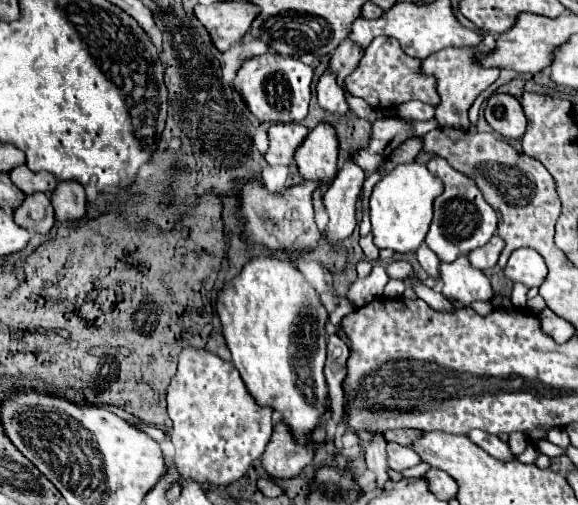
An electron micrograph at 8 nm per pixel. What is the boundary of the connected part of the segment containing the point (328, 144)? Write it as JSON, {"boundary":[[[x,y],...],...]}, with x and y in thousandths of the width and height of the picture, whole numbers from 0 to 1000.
{"boundary":[[[550,246],[516,289],[509,317],[526,356],[543,356],[564,368],[581,349],[581,309],[585,273],[578,253],[567,246]]]}

